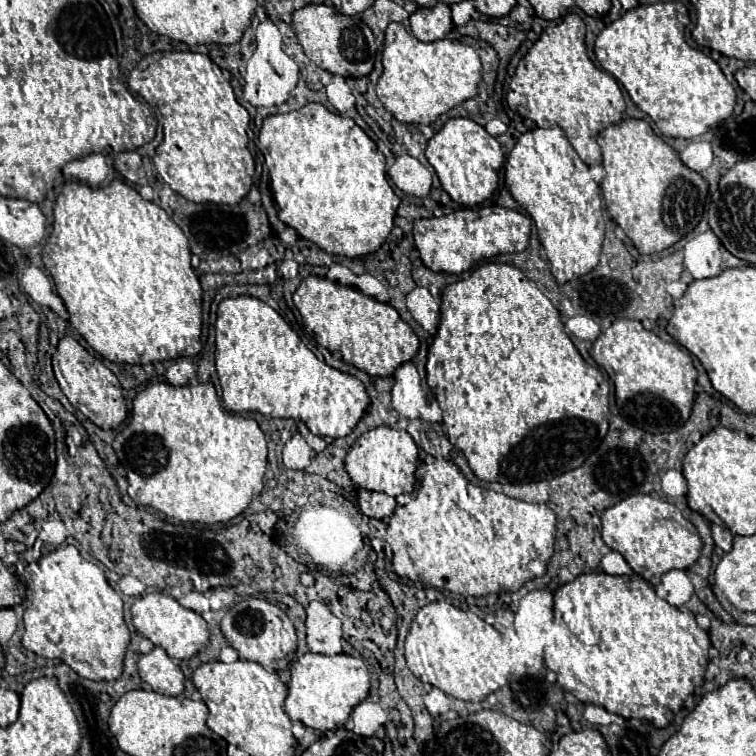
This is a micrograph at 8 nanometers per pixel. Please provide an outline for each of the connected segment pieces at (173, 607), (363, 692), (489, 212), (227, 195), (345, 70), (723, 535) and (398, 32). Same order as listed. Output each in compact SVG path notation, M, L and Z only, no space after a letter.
M147 593L139 597L131 605L131 615L135 629L145 635L153 645L163 647L171 659L191 659L209 641L207 621L199 613L181 607L173 597L167 597L163 593Z
M305 653L291 665L291 681L289 695L285 699L285 713L291 721L301 721L303 725L327 731L339 729L349 719L353 707L367 699L369 695L369 671L359 657L351 657L347 653L341 655L319 655Z
M483 205L473 209L459 209L443 217L415 221L413 235L421 261L435 273L463 273L477 261L495 257L499 253L519 253L529 245L531 219L519 211L499 205Z
M193 51L153 53L143 57L129 75L129 89L139 93L157 115L163 115L163 143L157 147L153 163L163 181L181 197L193 203L237 205L249 193L255 174L255 160L247 149L249 113L235 99L233 87L223 79L221 69L209 55Z
M305 5L293 13L293 31L305 55L321 69L343 77L365 77L373 69L373 33L361 17L337 13L331 5Z
M711 525L711 531L713 531L715 545L723 551L729 551L731 543L733 543L733 533L727 527L719 527L719 525Z
M391 23L387 27L381 63L383 63L383 73L379 77L379 87L385 95L385 109L401 123L431 125L439 115L443 115L449 109L453 109L455 105L475 97L477 85L481 81L481 59L473 47L469 47L461 41L453 43L451 39L423 43L413 33L409 33L401 23Z

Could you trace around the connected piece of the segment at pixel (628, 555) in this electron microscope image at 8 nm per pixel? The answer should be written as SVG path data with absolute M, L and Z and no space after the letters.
M637 493L621 499L601 515L601 525L603 543L613 551L619 551L629 567L651 585L657 585L661 581L661 575L671 569L691 567L703 547L695 525L687 521L673 503L667 503L665 499L653 495Z

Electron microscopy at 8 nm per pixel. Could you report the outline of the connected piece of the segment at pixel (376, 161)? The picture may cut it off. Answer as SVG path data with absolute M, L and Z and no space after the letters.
M309 103L309 105L301 107L301 109L289 111L285 115L269 115L269 117L265 117L261 133L259 133L259 145L261 145L259 149L265 155L265 163L267 163L267 169L269 169L271 193L273 193L273 199L275 199L275 205L277 205L279 219L285 225L293 227L297 231L297 235L301 235L303 239L315 243L317 247L321 247L323 251L327 251L331 255L345 255L345 257L365 257L365 255L371 255L371 253L375 253L385 243L387 235L393 229L393 217L397 213L397 207L399 207L401 199L395 195L395 191L389 185L387 171L385 171L385 155L377 149L377 145L371 141L371 137L351 117L345 117L345 115L341 115L337 111L329 111L321 103Z

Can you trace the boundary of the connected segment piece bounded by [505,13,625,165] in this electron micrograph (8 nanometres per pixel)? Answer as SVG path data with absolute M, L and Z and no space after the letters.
M575 13L565 15L559 25L547 27L541 33L539 41L519 61L505 99L507 99L507 105L511 111L521 115L523 119L531 119L537 127L559 125L565 131L565 137L569 139L569 143L573 145L573 149L577 151L577 155L581 157L581 161L585 165L601 165L601 147L597 145L597 135L607 125L619 123L623 119L623 113L625 113L625 101L623 101L621 87L617 85L617 81L609 73L597 69L587 55L585 23Z

